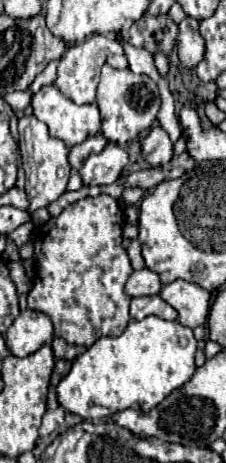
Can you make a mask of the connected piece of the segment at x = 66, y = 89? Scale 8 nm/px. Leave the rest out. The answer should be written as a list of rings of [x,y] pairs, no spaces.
[[[92,35],[90,39],[86,39],[80,45],[70,45],[66,49],[66,53],[60,59],[58,65],[58,77],[56,77],[56,87],[74,103],[84,105],[84,103],[94,103],[94,93],[98,87],[98,77],[100,77],[100,67],[104,63],[110,63],[116,69],[126,69],[128,67],[128,59],[124,55],[122,43],[114,37],[106,37],[106,35]]]

